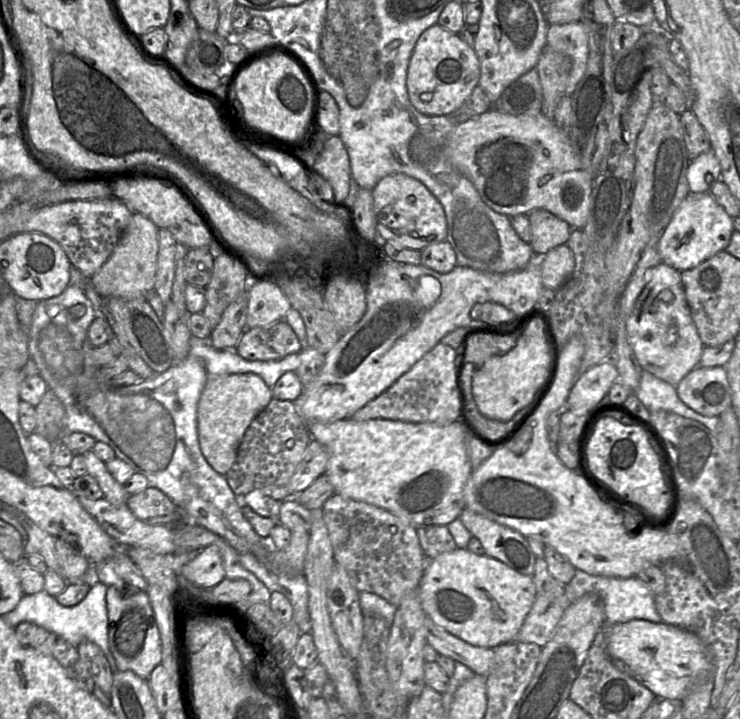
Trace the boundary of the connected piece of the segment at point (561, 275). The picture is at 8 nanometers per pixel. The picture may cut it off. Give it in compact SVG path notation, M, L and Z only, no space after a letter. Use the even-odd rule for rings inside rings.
M561 244L541 257L542 282L545 288L558 290L573 274L575 256L566 245Z

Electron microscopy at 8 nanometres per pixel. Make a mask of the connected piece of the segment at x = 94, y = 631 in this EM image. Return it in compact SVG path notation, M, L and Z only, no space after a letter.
M97 581L86 597L79 604L72 607L62 606L55 597L42 590L36 594L24 595L12 611L1 617L12 628L15 628L21 622L31 622L39 625L75 647L83 641L93 642L103 651L114 673L114 671L117 671L116 663L108 644L107 589L108 586Z

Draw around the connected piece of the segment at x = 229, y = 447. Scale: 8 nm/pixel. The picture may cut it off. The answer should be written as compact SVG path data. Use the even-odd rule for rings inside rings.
M256 374L208 375L198 401L197 433L200 450L217 473L225 476L230 470L246 429L272 399L272 389Z

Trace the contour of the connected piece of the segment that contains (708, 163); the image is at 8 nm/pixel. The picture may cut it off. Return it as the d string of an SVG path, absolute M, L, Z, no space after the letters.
M711 149L690 161L686 173L689 193L709 192L721 177L721 164Z

